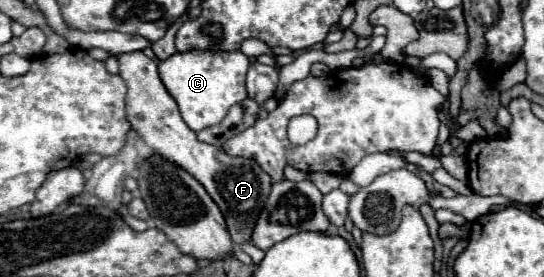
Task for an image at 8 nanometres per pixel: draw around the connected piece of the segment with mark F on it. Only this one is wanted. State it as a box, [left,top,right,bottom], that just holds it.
[117,51,271,245]

